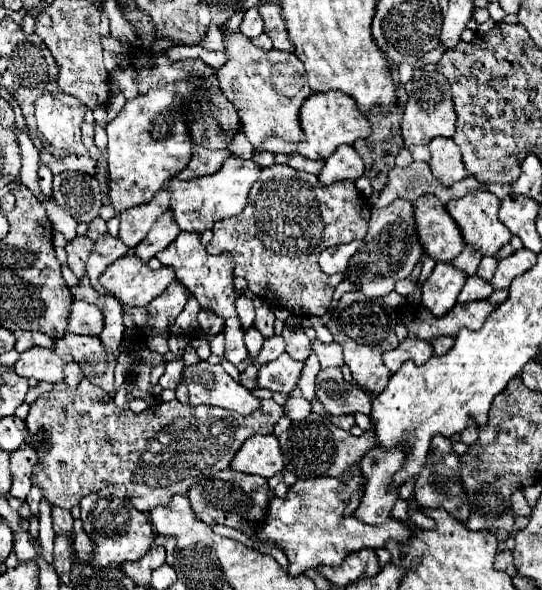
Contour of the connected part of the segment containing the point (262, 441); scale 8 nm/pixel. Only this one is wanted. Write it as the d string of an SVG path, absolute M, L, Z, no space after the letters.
M254 435L242 443L230 465L234 471L274 477L284 469L278 439L274 435Z

